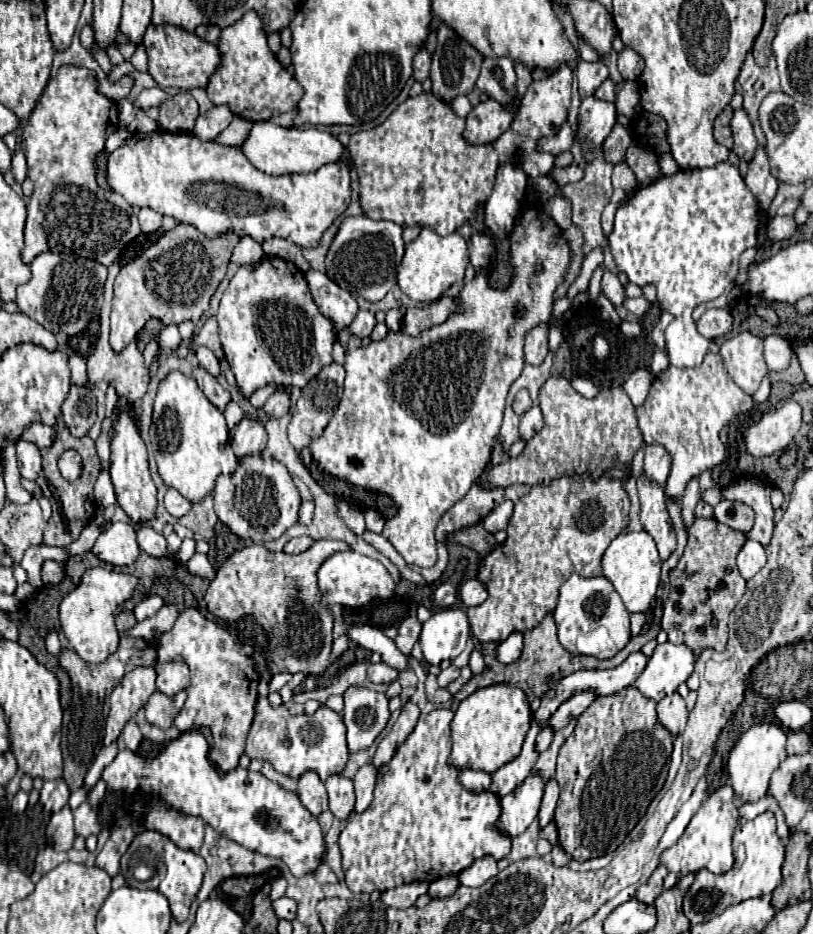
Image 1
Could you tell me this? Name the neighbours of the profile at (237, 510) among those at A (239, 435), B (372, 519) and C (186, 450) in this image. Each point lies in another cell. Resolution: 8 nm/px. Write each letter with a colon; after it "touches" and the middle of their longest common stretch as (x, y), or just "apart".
A: touches (250, 455)
B: apart
C: touches (224, 476)

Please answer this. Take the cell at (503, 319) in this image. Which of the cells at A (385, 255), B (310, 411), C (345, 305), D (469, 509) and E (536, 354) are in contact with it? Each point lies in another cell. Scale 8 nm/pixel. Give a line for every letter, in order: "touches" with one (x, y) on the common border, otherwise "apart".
A: apart
B: touches (336, 408)
C: apart
D: touches (460, 498)
E: touches (524, 338)

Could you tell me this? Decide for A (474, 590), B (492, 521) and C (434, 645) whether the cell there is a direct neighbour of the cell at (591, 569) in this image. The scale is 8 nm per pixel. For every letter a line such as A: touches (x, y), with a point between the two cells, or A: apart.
A: touches (486, 591)
B: touches (510, 516)
C: touches (467, 620)

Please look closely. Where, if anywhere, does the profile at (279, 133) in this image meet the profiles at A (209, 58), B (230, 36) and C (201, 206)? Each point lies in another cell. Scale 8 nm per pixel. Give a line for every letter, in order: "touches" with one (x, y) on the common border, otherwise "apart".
A: apart
B: touches (262, 120)
C: touches (283, 173)

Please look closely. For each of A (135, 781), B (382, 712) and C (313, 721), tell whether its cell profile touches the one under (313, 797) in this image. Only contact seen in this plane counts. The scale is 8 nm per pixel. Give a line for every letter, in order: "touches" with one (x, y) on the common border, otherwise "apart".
A: touches (304, 805)
B: apart
C: touches (315, 772)

